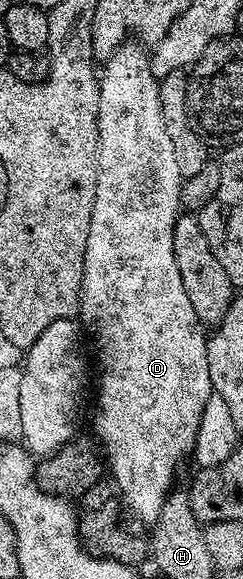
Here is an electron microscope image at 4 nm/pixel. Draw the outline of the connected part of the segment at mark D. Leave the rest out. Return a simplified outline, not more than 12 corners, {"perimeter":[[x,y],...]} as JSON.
{"perimeter":[[100,70],[78,313],[100,443],[146,524],[194,453],[207,335],[172,236],[159,79]]}

